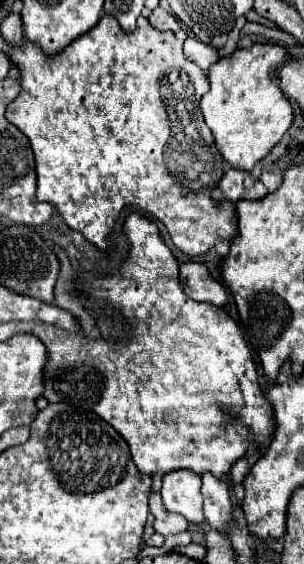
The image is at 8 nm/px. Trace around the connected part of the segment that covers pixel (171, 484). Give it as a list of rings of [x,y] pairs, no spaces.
[[[181,469],[163,477],[163,505],[171,513],[183,515],[191,525],[203,525],[203,499],[201,499],[201,477]]]

